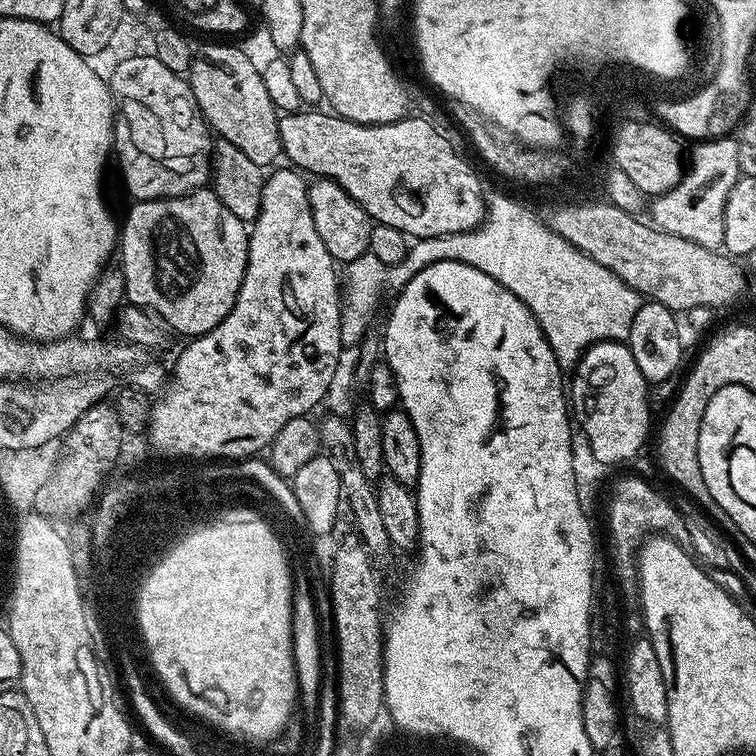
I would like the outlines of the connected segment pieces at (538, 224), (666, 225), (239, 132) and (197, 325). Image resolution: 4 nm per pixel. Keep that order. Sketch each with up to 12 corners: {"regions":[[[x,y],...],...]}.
{"regions":[[[504,192],[474,230],[342,272],[341,345],[434,262],[490,274],[534,314],[561,369],[627,341],[642,303]],[[735,139],[697,143],[651,223],[719,249],[742,175]],[[232,42],[195,49],[186,79],[219,139],[261,166],[281,155],[280,116]],[[208,186],[137,200],[127,303],[184,338],[230,314],[249,229]]]}

